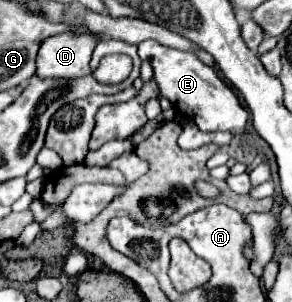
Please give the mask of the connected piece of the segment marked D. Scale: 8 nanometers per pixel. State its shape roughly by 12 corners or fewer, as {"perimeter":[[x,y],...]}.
{"perimeter":[[64,32],[42,42],[40,78],[78,78],[90,70],[98,34]]}

